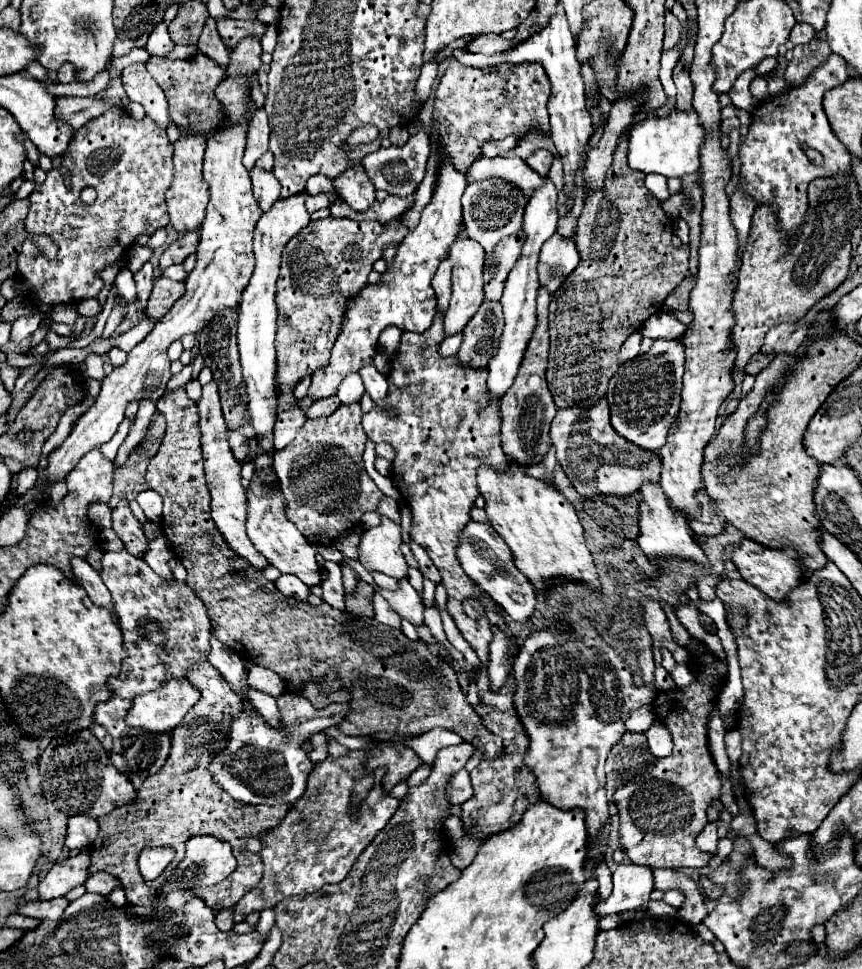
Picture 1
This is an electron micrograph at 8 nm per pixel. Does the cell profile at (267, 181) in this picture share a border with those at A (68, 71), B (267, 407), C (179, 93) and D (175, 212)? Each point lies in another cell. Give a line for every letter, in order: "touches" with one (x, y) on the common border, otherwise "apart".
A: apart
B: touches (272, 206)
C: apart
D: apart

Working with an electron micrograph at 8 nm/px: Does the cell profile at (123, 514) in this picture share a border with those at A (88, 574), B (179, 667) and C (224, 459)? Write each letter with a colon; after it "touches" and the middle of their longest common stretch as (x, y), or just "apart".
A: apart
B: touches (133, 555)
C: apart

